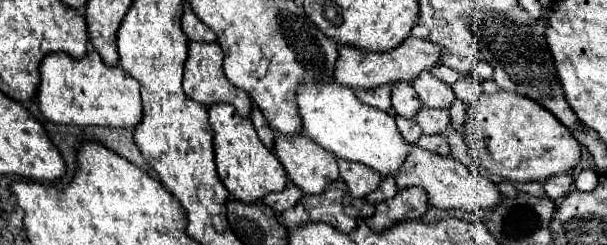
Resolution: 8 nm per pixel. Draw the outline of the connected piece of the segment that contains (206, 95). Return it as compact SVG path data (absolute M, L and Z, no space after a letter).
M191 42L189 44L189 58L185 62L185 78L183 78L183 90L187 96L191 96L195 102L203 104L203 106L213 106L219 102L227 102L231 106L235 106L239 110L239 114L243 118L249 118L251 110L253 110L253 102L251 96L233 86L225 74L223 74L223 50L217 42Z

